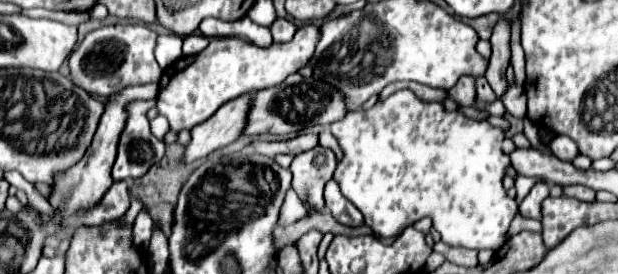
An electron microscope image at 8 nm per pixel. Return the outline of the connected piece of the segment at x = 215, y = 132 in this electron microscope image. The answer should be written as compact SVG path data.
M241 95L225 103L205 123L199 123L197 127L193 127L191 141L187 143L181 161L193 163L233 143L241 135L247 109L249 109L249 95Z

